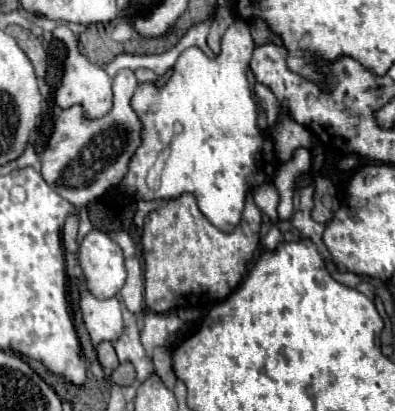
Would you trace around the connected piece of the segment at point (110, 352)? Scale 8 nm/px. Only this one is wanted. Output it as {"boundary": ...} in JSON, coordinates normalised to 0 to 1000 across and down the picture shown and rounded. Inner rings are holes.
{"boundary":[[[258,830],[258,835],[243,844],[243,859],[248,859],[248,878],[253,878],[253,888],[268,898],[268,908],[278,908],[284,898],[299,893],[299,869],[294,869],[294,854],[289,854],[284,835]]]}

